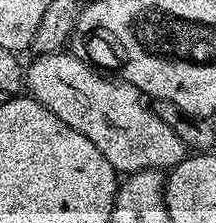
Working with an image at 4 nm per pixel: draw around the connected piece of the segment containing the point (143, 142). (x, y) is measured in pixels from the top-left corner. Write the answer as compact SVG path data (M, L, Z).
M66 50L44 52L35 55L33 57L35 60L30 65L28 63L25 65L25 91L33 99L38 100L40 106L44 106L52 114L56 114L56 118L60 118L60 122L72 126L72 130L76 130L76 134L84 134L84 138L88 138L88 142L92 142L92 146L96 146L96 150L100 150L100 154L104 154L104 158L108 158L110 165L119 174L129 174L149 168L169 170L186 159L188 149L185 142L178 137L176 130L172 130L172 126L168 126L168 122L164 122L154 113L153 107L139 88L124 80L103 74L81 55L78 55L79 57L69 56L68 53L69 51Z

